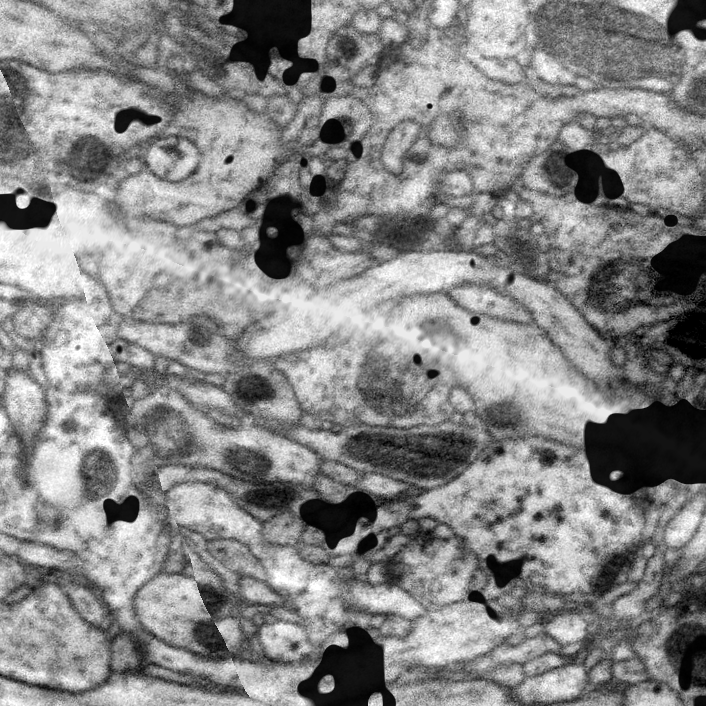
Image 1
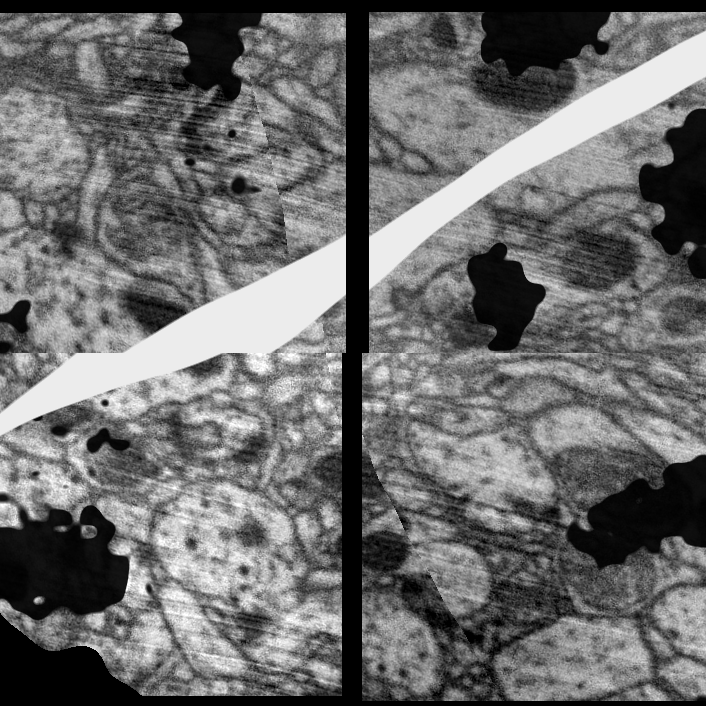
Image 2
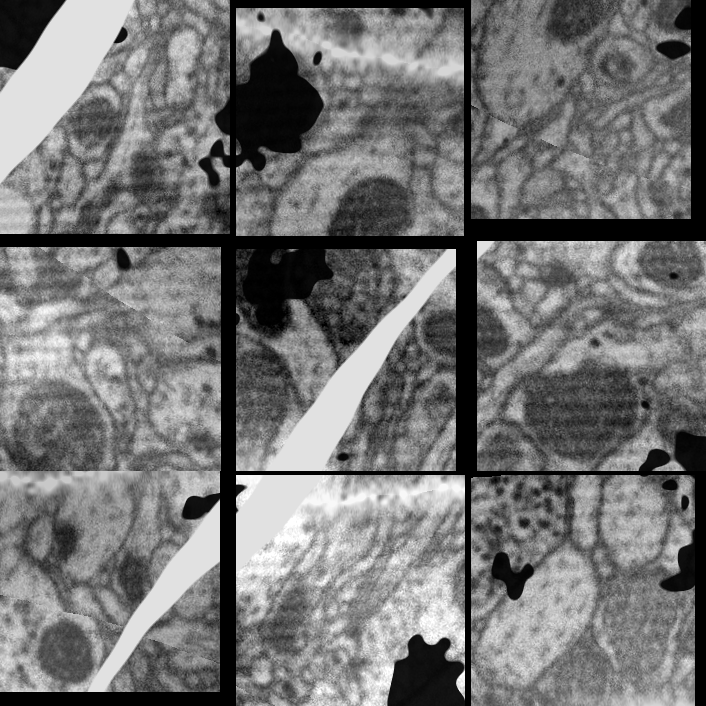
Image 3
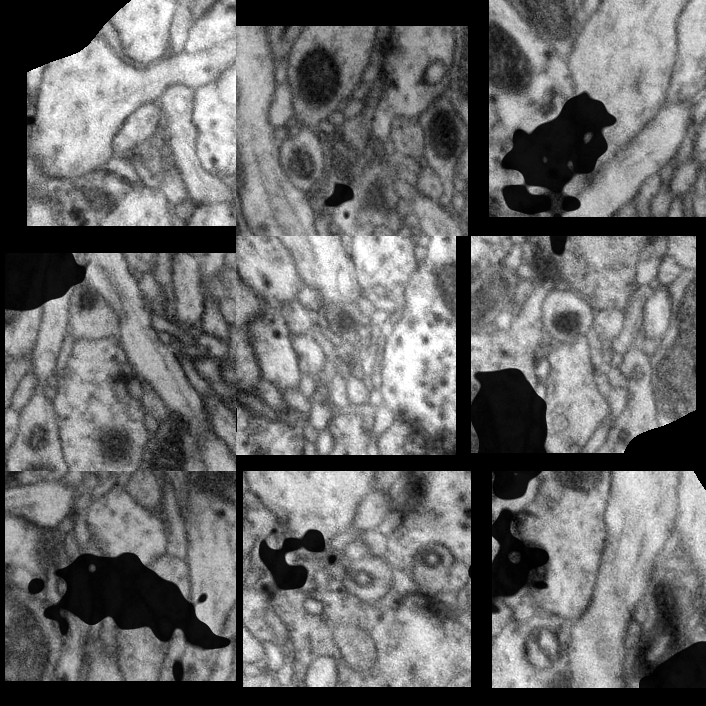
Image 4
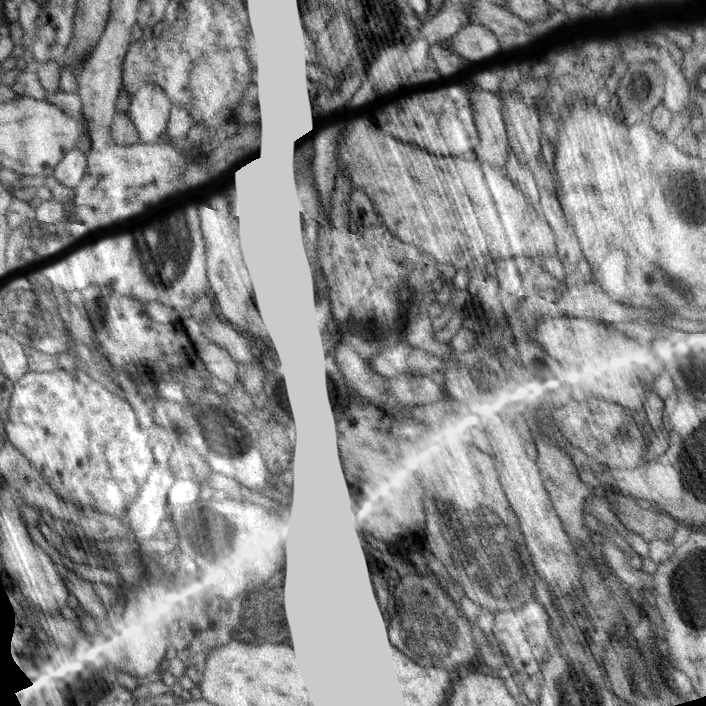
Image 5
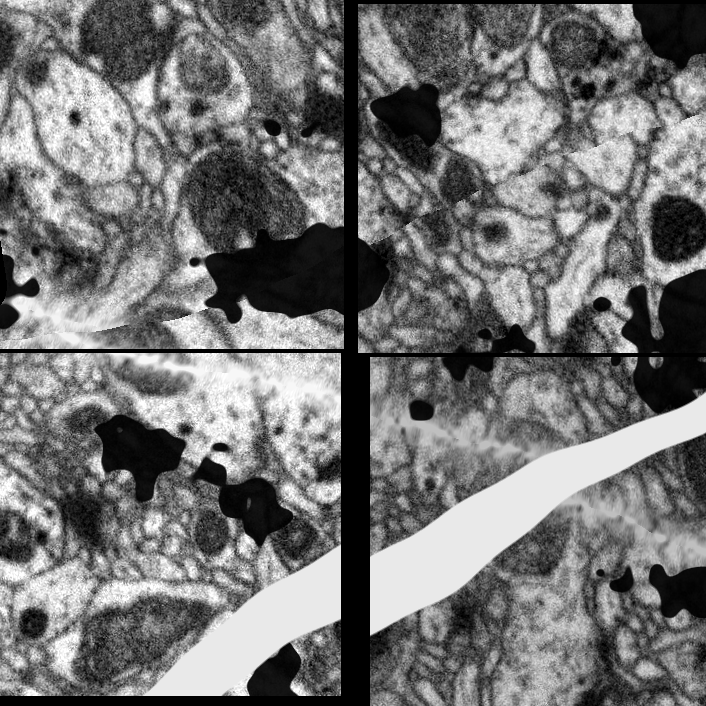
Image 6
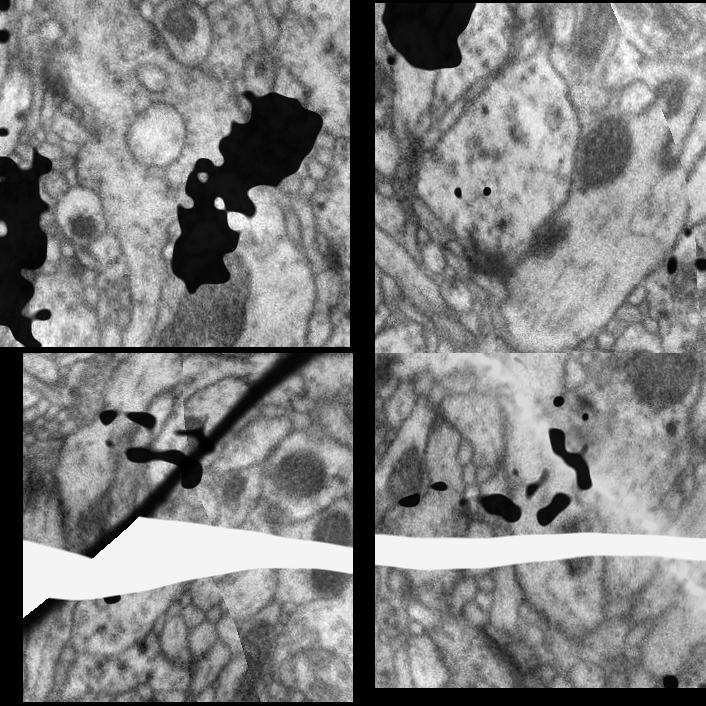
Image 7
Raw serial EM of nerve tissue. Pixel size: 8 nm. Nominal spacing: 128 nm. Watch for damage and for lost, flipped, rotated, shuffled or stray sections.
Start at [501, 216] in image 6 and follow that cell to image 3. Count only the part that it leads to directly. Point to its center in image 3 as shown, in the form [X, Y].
[201, 643]

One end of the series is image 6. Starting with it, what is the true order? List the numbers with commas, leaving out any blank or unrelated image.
6, 3, 2, 5, 4, 1, 7

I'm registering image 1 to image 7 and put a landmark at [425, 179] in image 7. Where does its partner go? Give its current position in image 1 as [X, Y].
[577, 592]

